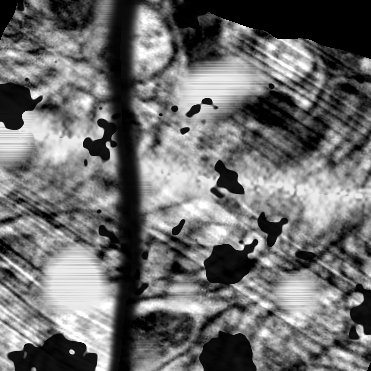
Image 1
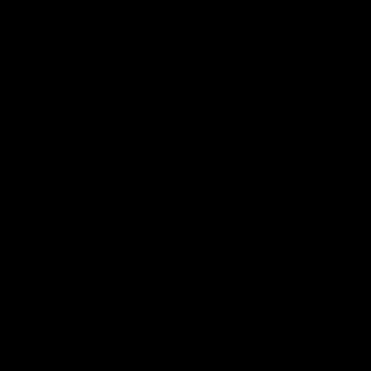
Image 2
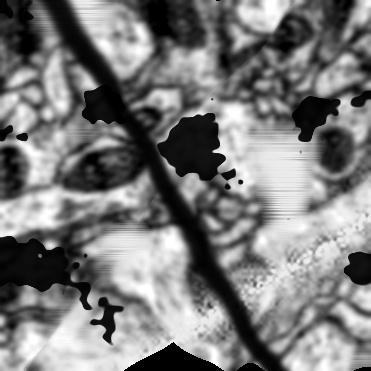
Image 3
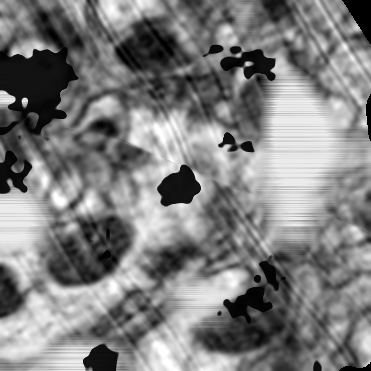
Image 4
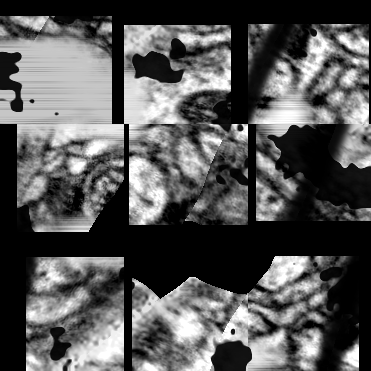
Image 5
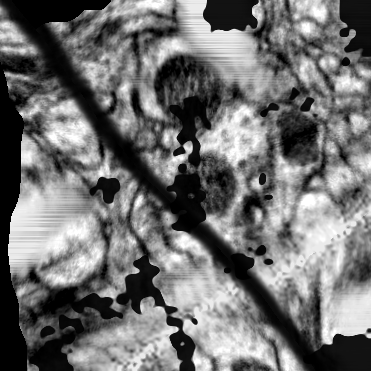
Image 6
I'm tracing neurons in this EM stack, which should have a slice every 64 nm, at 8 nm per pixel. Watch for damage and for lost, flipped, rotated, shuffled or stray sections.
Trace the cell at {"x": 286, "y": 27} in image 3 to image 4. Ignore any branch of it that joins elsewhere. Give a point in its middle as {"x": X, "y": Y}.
{"x": 167, "y": 49}

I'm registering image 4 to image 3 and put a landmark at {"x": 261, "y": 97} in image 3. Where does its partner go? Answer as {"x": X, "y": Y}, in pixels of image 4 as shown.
{"x": 177, "y": 99}

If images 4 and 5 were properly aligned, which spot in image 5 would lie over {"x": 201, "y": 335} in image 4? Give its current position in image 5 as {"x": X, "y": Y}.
{"x": 160, "y": 348}

